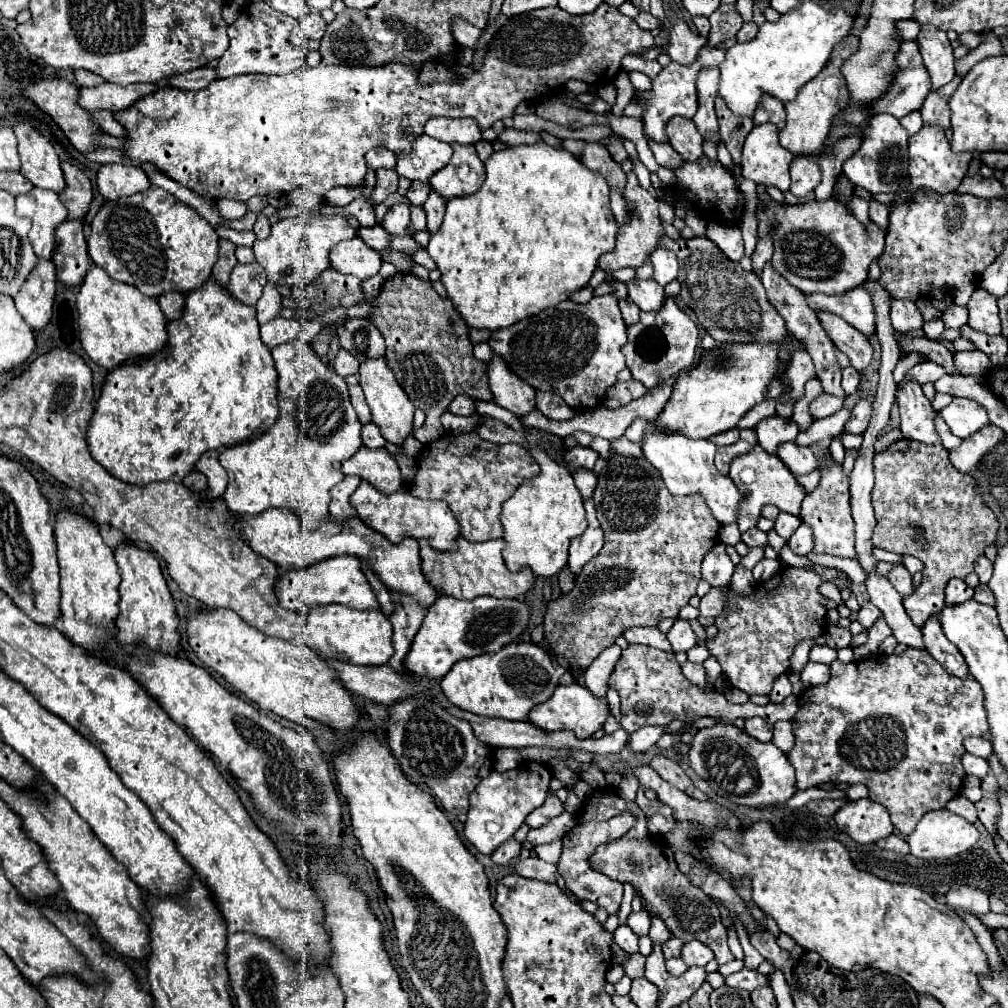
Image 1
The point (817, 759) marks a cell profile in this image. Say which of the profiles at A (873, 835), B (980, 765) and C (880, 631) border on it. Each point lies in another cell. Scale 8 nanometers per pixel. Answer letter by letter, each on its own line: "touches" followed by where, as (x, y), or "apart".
A: touches (886, 810)
B: touches (962, 764)
C: touches (866, 658)

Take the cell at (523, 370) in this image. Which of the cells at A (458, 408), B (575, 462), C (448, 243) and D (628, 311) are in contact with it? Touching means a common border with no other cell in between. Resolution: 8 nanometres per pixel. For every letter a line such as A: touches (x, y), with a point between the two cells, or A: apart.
A: apart
B: apart
C: touches (530, 316)
D: touches (620, 313)

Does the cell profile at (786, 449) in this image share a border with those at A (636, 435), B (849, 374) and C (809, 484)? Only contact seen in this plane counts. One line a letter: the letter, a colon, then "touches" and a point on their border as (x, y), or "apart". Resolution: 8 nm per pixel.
A: apart
B: apart
C: touches (807, 473)

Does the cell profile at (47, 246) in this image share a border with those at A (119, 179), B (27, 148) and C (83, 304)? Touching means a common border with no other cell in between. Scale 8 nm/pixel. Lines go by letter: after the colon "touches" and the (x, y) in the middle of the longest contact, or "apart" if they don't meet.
A: apart
B: touches (46, 189)
C: apart

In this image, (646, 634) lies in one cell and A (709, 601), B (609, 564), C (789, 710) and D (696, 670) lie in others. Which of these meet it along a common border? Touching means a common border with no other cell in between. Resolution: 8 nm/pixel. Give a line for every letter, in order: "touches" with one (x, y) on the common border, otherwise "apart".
A: apart
B: touches (637, 626)
C: touches (651, 647)
D: apart

